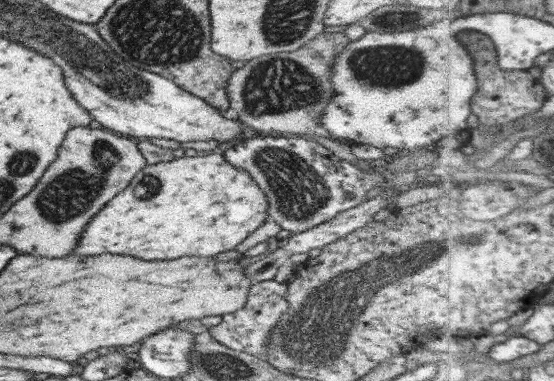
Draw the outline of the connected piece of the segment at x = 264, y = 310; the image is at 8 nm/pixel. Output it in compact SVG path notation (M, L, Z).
M273 279L253 283L249 288L247 303L236 312L222 316L222 320L215 327L209 328L209 333L219 343L225 344L231 349L266 359L268 354L266 345L271 332L279 323L280 317L290 307L288 301L284 298L287 288L287 283L278 283Z

